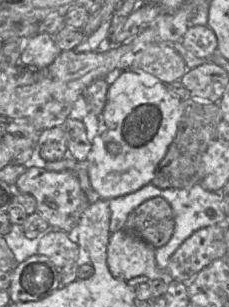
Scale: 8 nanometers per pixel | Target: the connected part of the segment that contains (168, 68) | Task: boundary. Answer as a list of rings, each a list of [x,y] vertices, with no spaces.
[[[170,43],[150,44],[135,55],[134,65],[168,85],[181,80],[187,65],[181,54]]]

